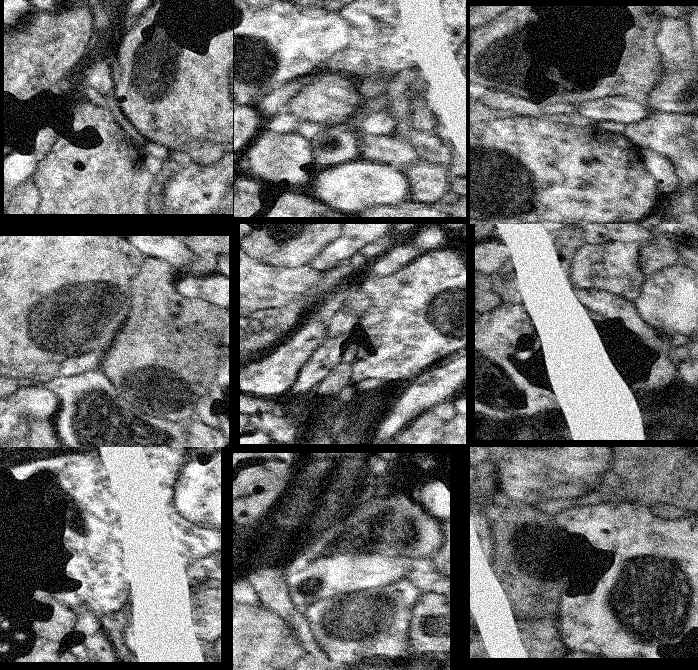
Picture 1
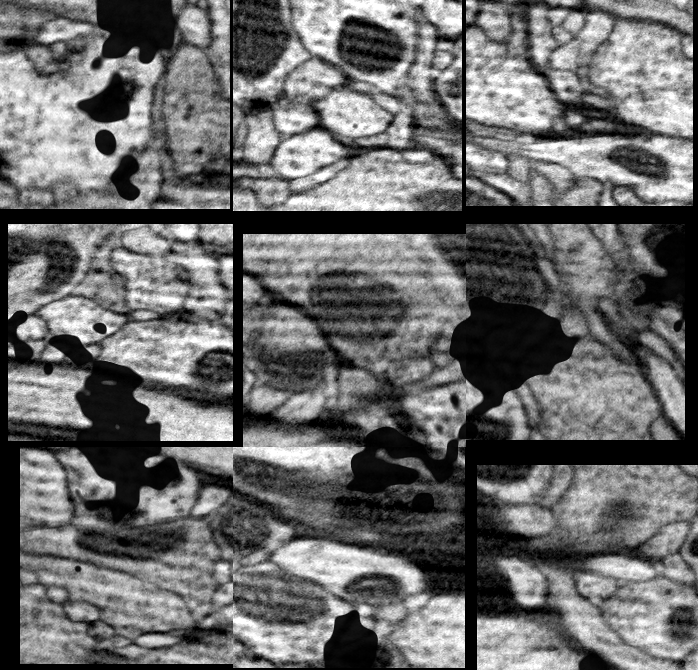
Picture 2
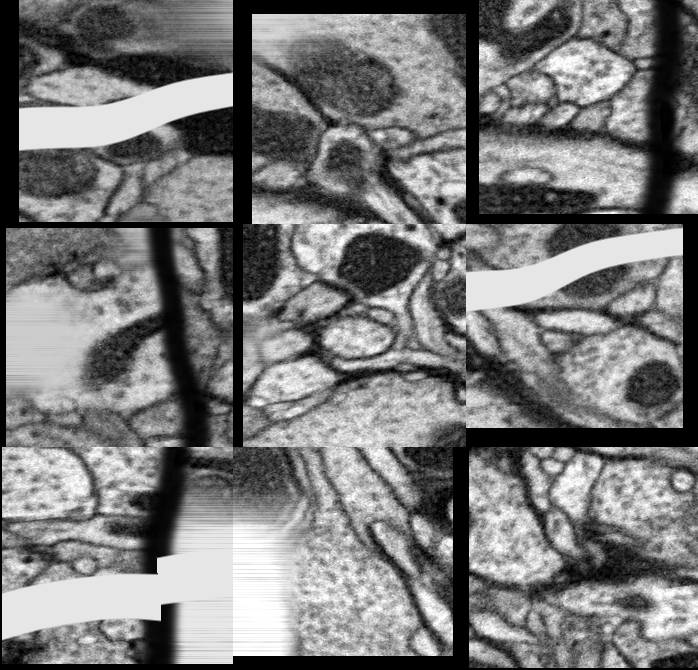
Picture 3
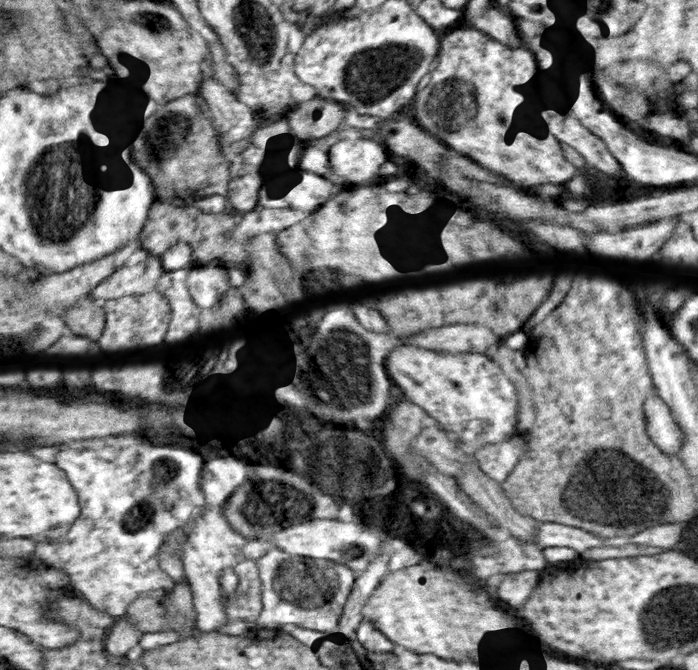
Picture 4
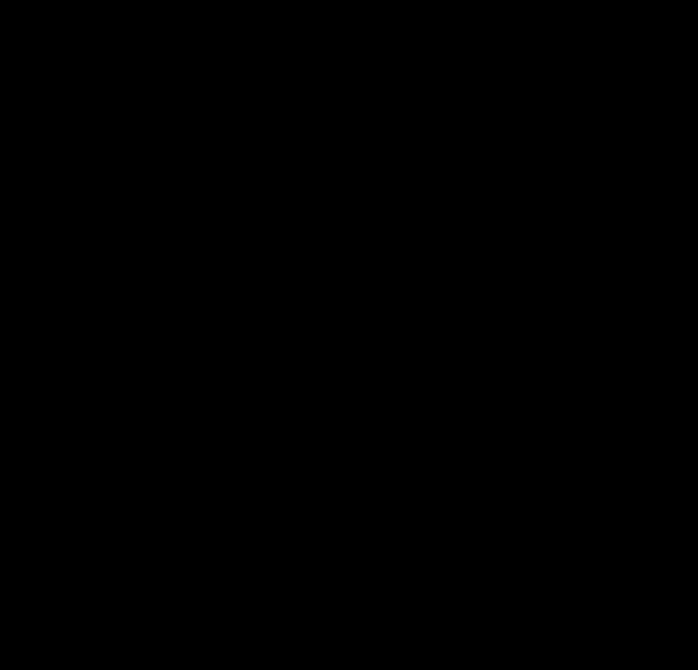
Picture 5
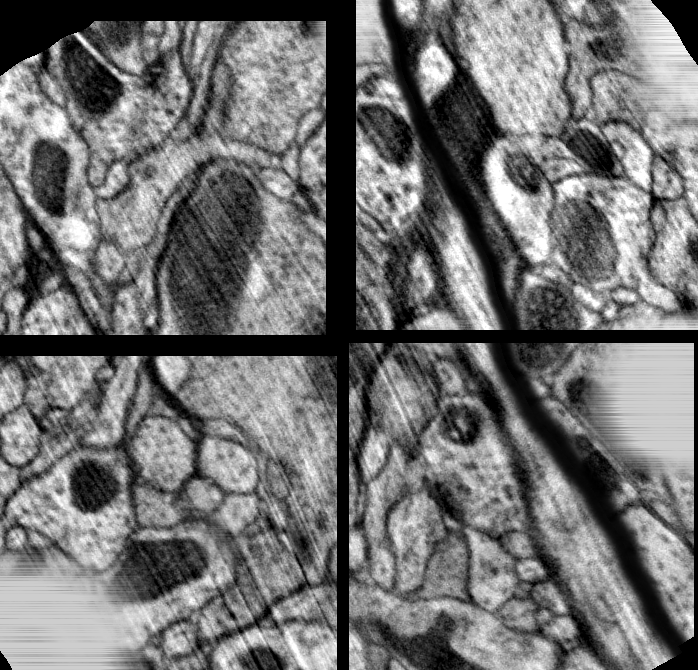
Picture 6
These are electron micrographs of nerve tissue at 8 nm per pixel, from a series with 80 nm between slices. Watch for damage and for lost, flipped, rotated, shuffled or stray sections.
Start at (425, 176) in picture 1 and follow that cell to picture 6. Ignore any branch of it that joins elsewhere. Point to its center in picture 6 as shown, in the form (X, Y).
(238, 511)

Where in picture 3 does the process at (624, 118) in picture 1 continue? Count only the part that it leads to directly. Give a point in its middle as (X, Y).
(587, 323)

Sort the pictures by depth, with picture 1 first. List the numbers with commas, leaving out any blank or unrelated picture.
1, 4, 3, 2, 6

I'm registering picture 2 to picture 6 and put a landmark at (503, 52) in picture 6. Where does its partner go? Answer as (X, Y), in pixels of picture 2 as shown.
(516, 656)

